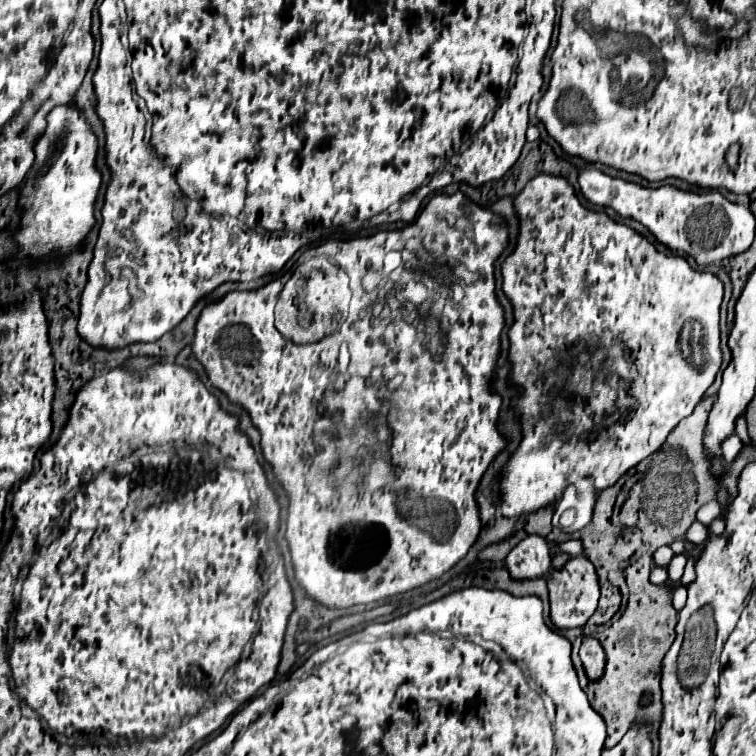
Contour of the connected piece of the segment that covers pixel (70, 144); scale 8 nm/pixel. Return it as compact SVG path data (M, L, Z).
M74 100L66 104L66 108L54 108L46 122L46 132L34 146L36 160L22 182L20 206L24 210L24 220L22 228L16 232L20 252L16 254L14 268L18 260L26 256L48 260L72 252L94 226L92 206L102 178L94 164L98 148L96 136L74 106Z

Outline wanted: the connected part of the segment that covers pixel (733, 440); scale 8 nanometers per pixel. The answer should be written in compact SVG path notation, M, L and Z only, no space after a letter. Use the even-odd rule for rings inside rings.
M730 434L722 444L720 444L720 448L722 448L722 454L724 454L724 460L730 464L734 458L736 458L736 454L740 452L740 448L742 448L742 442L740 442L740 438L736 436L736 434Z

